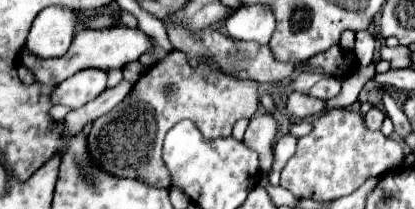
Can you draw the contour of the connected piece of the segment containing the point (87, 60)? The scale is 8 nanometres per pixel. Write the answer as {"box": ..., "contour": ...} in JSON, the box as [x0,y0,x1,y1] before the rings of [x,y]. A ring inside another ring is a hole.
{"box":[21,26,153,86],"contour":[[[115,26],[109,30],[83,30],[77,28],[73,42],[69,46],[69,52],[65,52],[61,58],[37,58],[27,50],[21,50],[21,64],[25,68],[29,68],[35,74],[35,82],[39,84],[49,84],[49,86],[57,86],[61,80],[73,76],[79,70],[85,68],[101,68],[101,70],[111,70],[111,68],[123,68],[125,64],[137,60],[141,54],[149,52],[149,48],[153,46],[151,38],[141,32],[139,28],[127,28],[127,26]]]}

